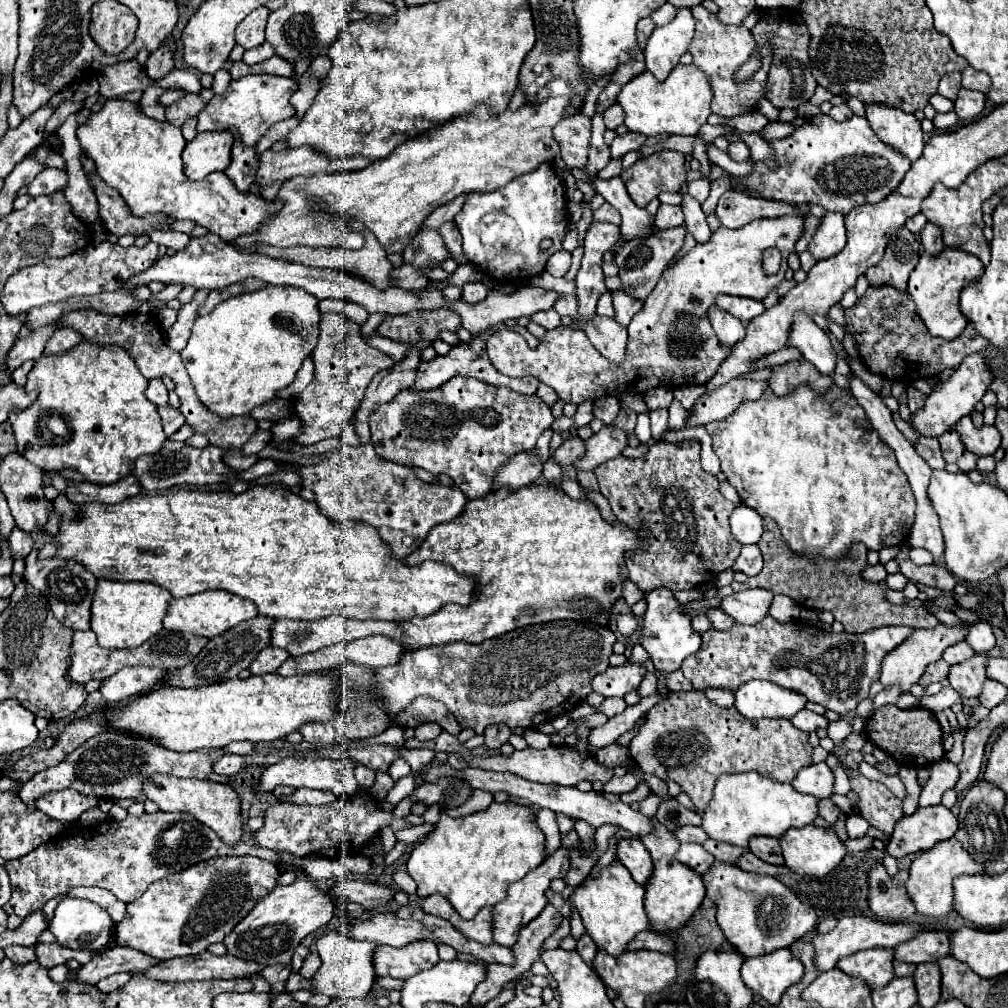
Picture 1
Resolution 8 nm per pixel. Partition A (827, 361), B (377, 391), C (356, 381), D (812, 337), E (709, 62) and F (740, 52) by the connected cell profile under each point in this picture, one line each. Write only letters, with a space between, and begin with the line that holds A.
A D
B
C
E F

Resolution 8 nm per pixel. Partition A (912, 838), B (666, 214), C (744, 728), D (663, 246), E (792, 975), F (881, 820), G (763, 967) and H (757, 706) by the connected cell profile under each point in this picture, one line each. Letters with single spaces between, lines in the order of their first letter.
A
B
C
D
E G
F
H

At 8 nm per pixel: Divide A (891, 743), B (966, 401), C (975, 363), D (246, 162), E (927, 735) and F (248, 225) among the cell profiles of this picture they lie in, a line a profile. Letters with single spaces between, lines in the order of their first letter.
A E
B C
D
F

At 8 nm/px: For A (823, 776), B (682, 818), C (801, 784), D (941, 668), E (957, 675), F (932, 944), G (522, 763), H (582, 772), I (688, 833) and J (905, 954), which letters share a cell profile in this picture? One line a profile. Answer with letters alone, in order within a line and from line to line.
A C
B
D
E
F J
G H
I

